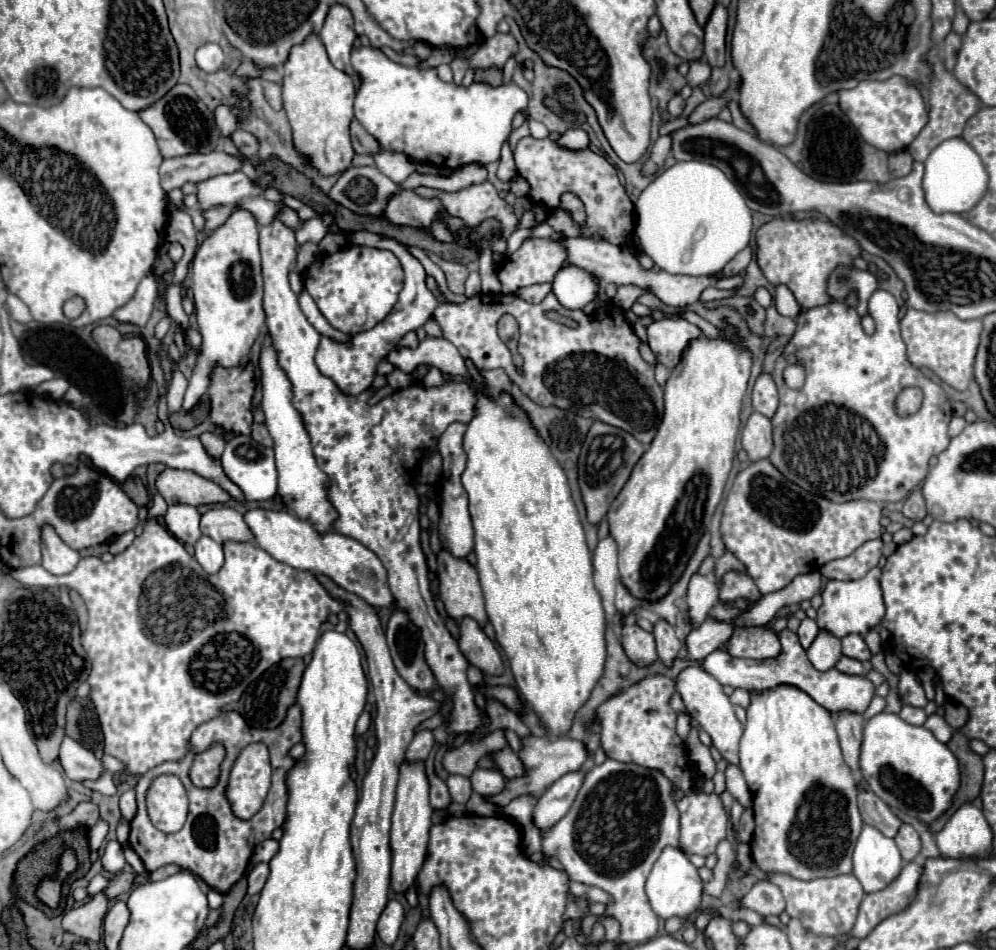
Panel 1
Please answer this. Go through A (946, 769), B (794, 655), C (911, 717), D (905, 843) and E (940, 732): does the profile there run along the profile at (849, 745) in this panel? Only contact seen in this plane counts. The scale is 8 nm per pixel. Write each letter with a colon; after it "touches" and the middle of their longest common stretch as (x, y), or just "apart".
A: touches (861, 745)
B: touches (849, 711)
C: apart
D: apart
E: apart

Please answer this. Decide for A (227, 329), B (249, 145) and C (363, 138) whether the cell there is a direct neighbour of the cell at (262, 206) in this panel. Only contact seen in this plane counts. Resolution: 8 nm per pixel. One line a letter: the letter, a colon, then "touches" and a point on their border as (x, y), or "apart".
A: touches (251, 213)
B: apart
C: apart

